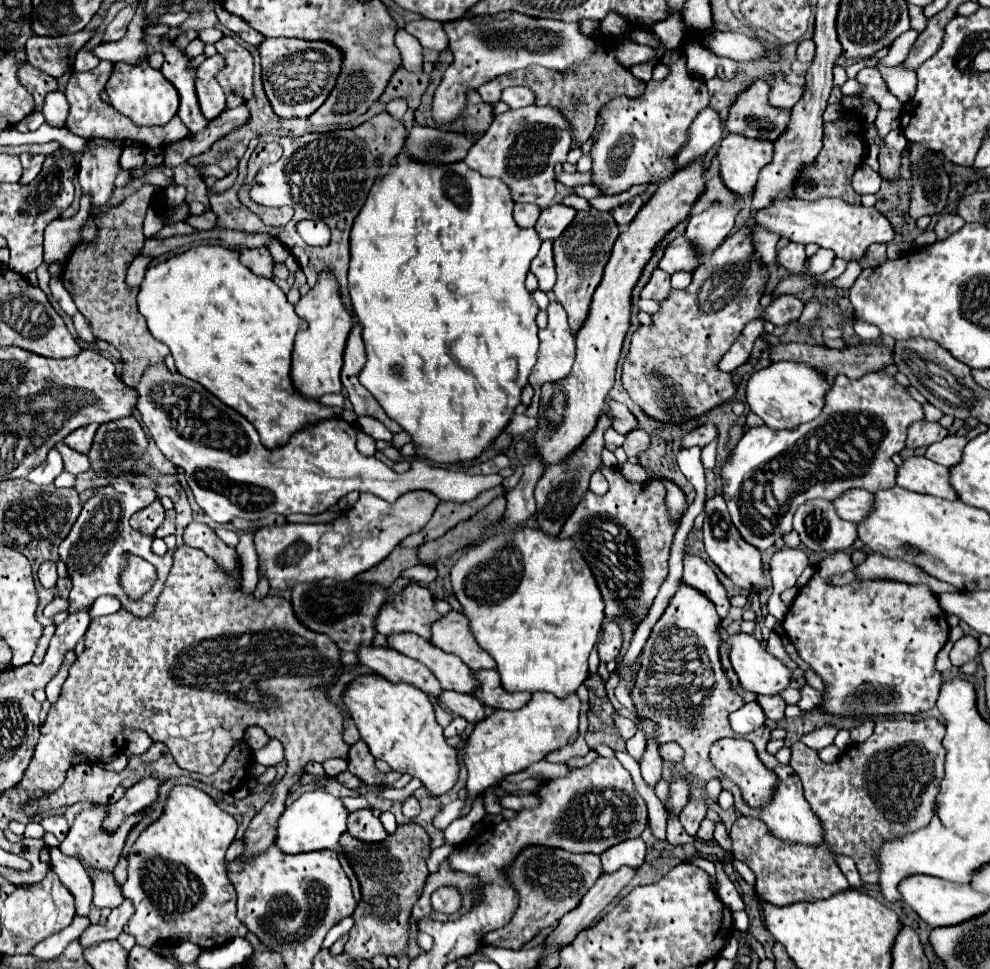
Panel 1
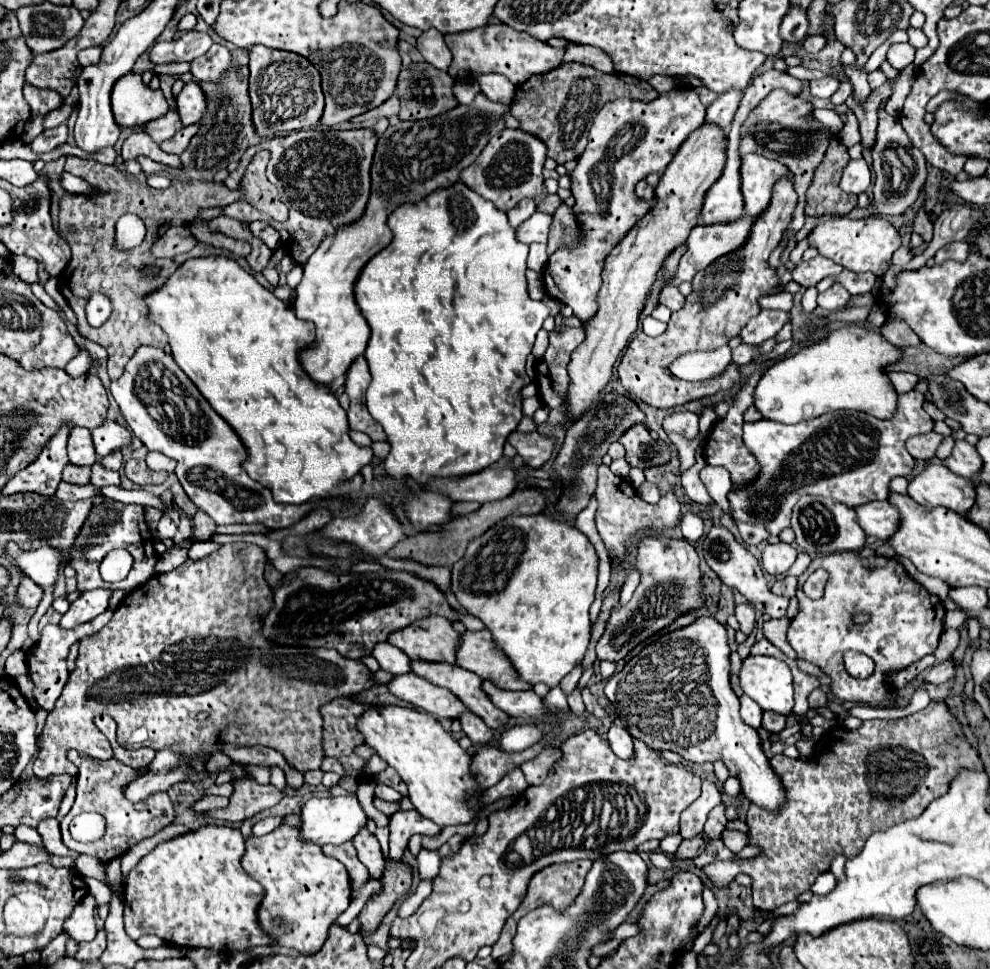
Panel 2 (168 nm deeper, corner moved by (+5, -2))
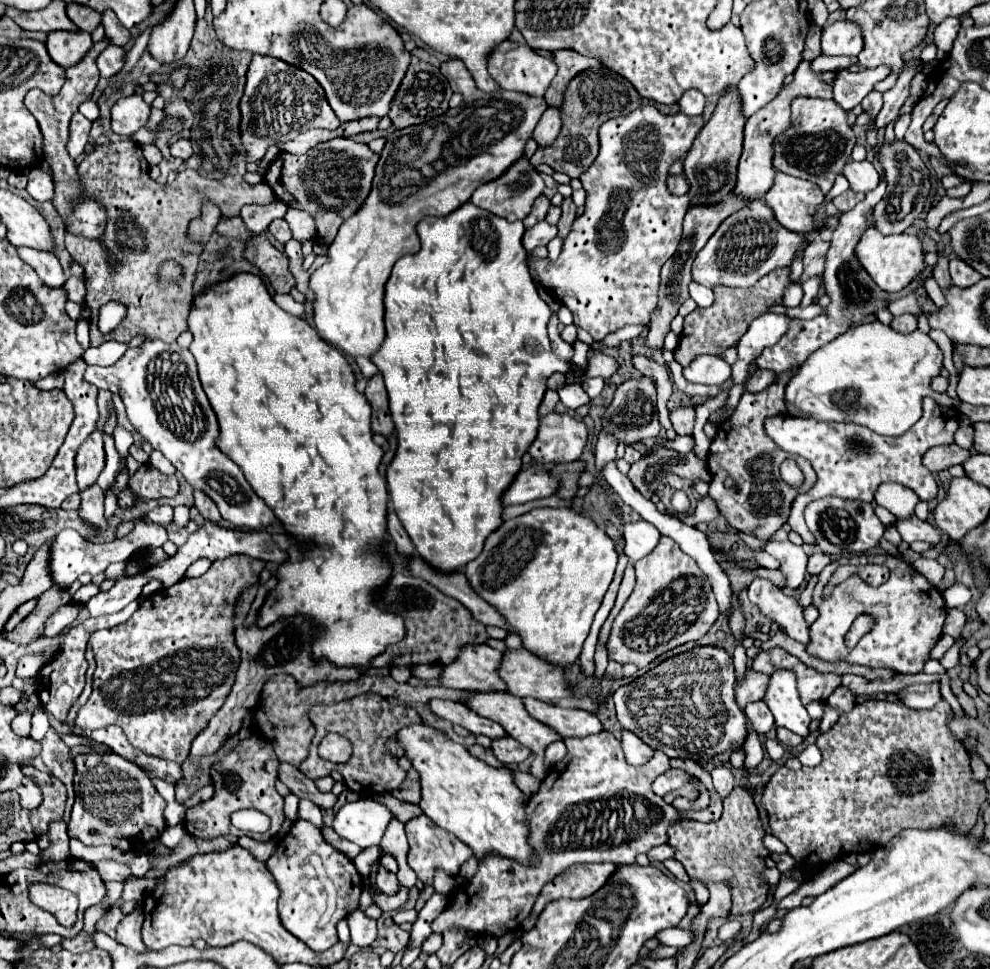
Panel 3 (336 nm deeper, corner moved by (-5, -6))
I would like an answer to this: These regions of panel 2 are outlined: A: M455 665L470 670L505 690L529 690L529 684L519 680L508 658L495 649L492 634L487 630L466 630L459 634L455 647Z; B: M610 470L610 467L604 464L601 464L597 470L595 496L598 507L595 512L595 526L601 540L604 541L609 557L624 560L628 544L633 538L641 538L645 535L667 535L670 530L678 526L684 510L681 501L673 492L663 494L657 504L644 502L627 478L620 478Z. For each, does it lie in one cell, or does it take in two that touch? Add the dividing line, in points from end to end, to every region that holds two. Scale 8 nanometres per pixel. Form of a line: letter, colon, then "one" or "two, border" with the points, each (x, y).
A: one
B: one

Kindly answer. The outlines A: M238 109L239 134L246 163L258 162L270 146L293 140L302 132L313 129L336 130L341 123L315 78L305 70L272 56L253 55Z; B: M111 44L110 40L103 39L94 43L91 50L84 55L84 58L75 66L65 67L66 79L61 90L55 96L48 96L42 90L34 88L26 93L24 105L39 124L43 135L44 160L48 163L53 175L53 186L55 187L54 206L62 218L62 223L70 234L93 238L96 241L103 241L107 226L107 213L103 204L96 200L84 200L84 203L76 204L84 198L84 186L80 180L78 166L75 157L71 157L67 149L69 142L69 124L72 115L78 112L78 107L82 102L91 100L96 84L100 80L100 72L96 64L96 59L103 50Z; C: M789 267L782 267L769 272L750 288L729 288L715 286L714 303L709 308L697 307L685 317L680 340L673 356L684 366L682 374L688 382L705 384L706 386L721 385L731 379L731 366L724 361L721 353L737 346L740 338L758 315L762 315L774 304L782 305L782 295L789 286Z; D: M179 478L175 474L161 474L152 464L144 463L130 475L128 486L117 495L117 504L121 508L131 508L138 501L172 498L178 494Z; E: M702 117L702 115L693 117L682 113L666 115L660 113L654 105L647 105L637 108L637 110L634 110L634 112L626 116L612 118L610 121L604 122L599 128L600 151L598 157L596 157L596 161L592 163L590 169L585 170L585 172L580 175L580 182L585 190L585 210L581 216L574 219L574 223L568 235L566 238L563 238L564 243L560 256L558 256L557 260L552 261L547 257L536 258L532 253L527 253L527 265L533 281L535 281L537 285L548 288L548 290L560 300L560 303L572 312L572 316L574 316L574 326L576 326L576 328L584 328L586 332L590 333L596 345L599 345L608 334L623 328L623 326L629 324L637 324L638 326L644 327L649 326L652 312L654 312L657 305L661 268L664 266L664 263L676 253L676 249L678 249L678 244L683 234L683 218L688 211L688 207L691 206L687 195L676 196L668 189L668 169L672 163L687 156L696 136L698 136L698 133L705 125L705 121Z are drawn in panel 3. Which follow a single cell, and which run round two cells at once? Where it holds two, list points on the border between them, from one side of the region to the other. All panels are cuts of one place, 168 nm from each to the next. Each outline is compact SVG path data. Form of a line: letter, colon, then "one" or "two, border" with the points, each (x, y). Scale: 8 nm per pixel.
A: one
B: one
C: two, border (720, 355), (701, 354), (684, 366)
D: one
E: one

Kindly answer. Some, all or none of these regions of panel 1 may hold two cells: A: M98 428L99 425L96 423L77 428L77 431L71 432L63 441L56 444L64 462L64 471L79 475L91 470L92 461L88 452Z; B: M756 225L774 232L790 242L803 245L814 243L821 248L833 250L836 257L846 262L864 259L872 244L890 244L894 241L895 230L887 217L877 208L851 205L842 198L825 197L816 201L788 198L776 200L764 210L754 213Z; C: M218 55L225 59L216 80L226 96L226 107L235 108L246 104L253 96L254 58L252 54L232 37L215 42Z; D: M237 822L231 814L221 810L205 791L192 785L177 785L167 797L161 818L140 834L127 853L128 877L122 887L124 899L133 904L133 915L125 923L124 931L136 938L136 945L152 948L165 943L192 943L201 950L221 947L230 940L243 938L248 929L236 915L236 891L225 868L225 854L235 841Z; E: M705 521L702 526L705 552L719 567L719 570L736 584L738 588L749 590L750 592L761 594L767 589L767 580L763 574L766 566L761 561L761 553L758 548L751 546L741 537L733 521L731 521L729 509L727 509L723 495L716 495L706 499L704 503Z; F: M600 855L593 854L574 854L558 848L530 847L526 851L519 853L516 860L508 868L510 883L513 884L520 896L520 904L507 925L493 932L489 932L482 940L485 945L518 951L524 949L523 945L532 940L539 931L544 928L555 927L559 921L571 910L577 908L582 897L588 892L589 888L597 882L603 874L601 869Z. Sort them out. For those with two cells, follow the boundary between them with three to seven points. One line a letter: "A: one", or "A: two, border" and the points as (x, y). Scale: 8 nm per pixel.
A: two, border (62, 441), (80, 453), (87, 454)
B: one
C: one
D: one
E: one
F: one

